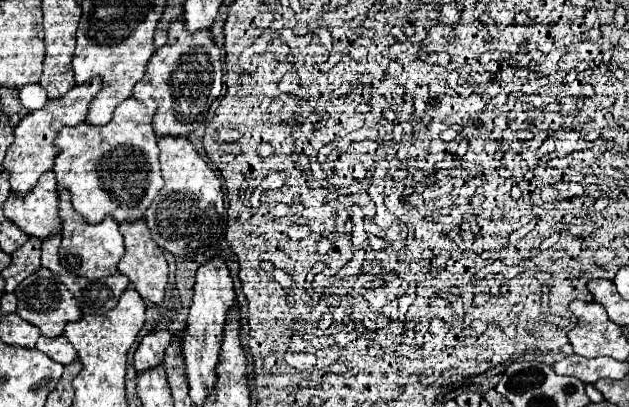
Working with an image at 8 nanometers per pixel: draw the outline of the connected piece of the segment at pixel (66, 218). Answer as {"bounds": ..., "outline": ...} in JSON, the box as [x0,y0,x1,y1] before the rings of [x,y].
{"bounds":[59,188,125,280],"outline":[[[59,188],[59,218],[63,222],[63,230],[61,230],[61,248],[59,248],[59,258],[61,264],[67,268],[67,272],[75,274],[75,276],[83,276],[87,280],[99,280],[99,278],[107,278],[113,276],[117,272],[117,264],[123,258],[125,246],[123,246],[123,236],[119,234],[119,226],[117,222],[107,216],[103,222],[99,224],[87,224],[71,206],[69,200],[69,192]]]}

